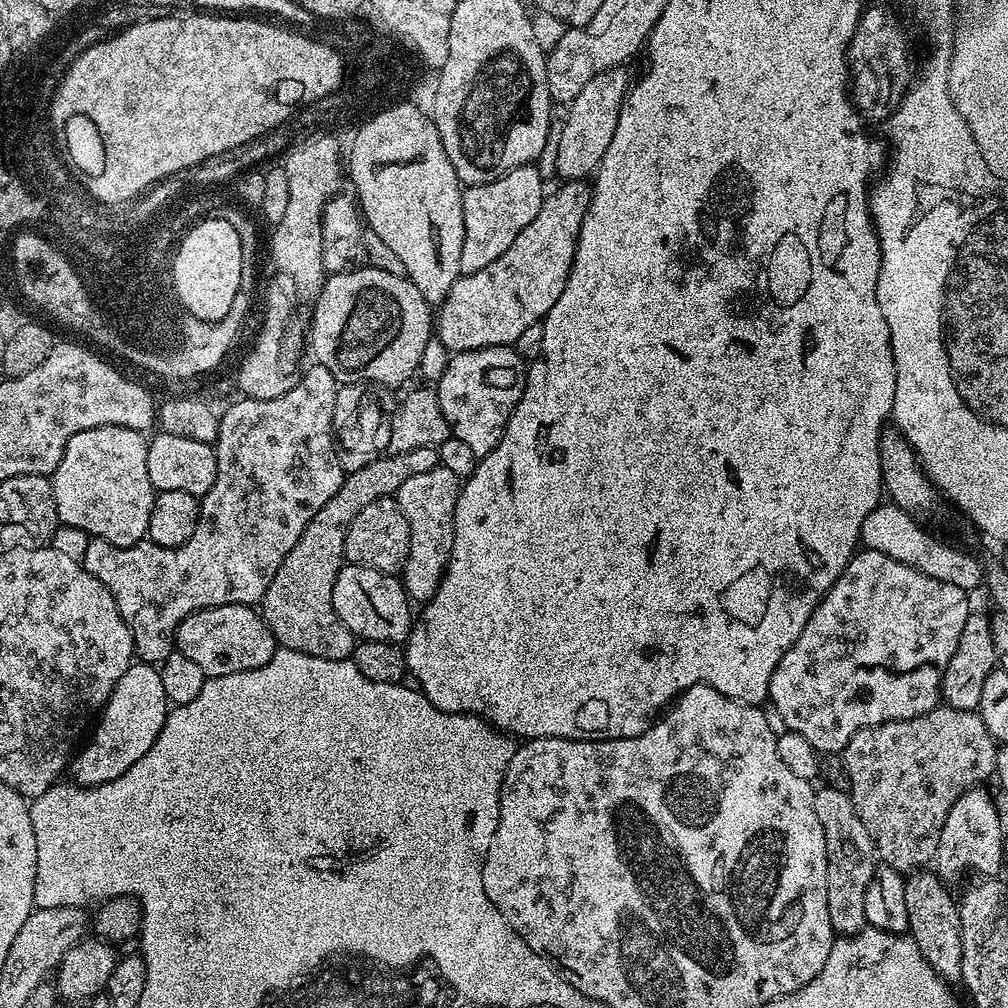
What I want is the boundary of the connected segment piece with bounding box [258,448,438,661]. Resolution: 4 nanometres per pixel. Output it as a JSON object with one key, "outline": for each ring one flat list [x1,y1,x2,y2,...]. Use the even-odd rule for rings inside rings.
{"outline":[[419,448,418,450,406,450,405,452,393,452,380,456,374,462,366,462,362,470,354,470,345,475,342,486,338,486,338,494,310,518,306,530,302,530,302,538,294,542,294,550,282,558,282,566,278,566,278,574,274,574,274,582,266,586,264,599,258,605,258,611,268,624,268,629,276,635,277,645,281,648,298,650,302,654,310,654,314,658,330,658,331,660,347,660,356,649,358,640,352,635,352,631,336,616,334,610,334,582,338,578,341,568,346,561,344,559,344,543,346,542,346,530,354,518,358,518,362,506,370,506,378,498,387,496,395,497,396,491,410,478,417,474,423,474,426,470,434,470,438,467,438,452,436,448]]}

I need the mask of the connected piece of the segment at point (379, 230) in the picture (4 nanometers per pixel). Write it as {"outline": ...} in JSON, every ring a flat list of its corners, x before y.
{"outline":[[392,102,381,110,377,116,372,116,360,129,356,132,356,137,352,140,352,149,346,152,346,176,352,179,351,191,354,193,354,200,358,205,360,215,366,225,367,231,373,236,382,238,382,242,386,242,386,246,390,246,390,250,394,250,394,254,398,254,402,266,406,266,406,276,410,282,414,282,414,286,418,286,418,290,422,290,422,298,426,298,426,302,433,306,438,306,446,298,446,294,450,294,450,286,454,286,454,282,461,276,460,259,462,258,462,238,464,237,464,223,462,222,462,198,464,193,458,174,454,170,454,166,450,162,450,158,446,154,446,146,442,146,442,138,438,134,436,124,433,122,431,115,427,111,424,112,420,108,415,108,412,104,400,104,401,102]]}

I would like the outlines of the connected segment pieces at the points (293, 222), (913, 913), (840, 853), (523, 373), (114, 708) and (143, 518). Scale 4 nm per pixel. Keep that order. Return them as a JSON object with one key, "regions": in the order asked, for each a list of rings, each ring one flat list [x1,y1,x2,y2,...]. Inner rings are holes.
{"regions":[[[312,136,309,140,302,141,293,152,292,150,293,148,282,160,290,186,290,199,282,222,278,222,271,229,272,260,282,275,292,279,297,292,295,295,305,296,308,302,312,302,320,295,320,289,323,288,326,279,322,266,320,216,324,212,328,199,341,191,342,148,340,152,340,144,332,136]],[[916,870,904,881,907,935,918,946,922,958,950,986,962,981,962,938,960,937,960,910,957,901,952,900,949,888,935,871]],[[827,786,814,791,814,814,822,822,822,834,826,838,826,906,830,910,833,933,853,936,865,927,864,898,872,871,878,866,876,847,862,826,862,818,852,805,851,795]],[[486,346,449,355,446,374,435,381,434,391,450,436,470,446,476,458,490,454,522,398,527,377,526,361,512,346]],[[139,662,132,663,126,670,126,674,118,678,110,698,104,701,104,707,95,721,96,736,91,738,90,743,86,742,72,758,71,779,80,787,88,787,95,786,96,783,110,782,111,779,124,774,134,762,141,760,146,750,154,744,169,711,170,705,166,698,166,690,162,690,159,667],[95,748,96,768,88,764,88,755]],[[98,426,94,430,82,430,66,442,62,462,58,462,52,481,52,493,56,503,56,519,68,528,89,532,89,537,105,540,119,548,129,548,147,537,150,510,156,501,156,489,146,470,148,440,145,433,135,432,122,426]]]}

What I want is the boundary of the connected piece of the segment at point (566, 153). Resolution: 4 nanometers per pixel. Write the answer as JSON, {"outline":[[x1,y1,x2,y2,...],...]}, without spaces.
{"outline":[[627,67,611,68,602,74,594,74,578,98,567,105,564,122,559,125,558,154,556,164,556,176,561,181,570,180,587,181,599,168,610,141,614,138,614,129,618,126,618,114,622,108,622,102,626,98,630,87]]}

